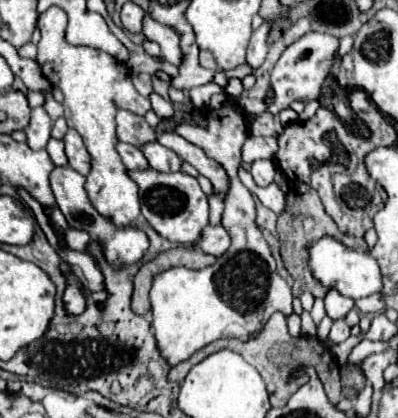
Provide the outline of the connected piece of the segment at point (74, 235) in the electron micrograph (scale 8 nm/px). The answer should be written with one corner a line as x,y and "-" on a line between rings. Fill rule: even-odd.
68,230
68,234
66,234
66,244
78,252
88,252
90,242
92,242
92,238
86,230

